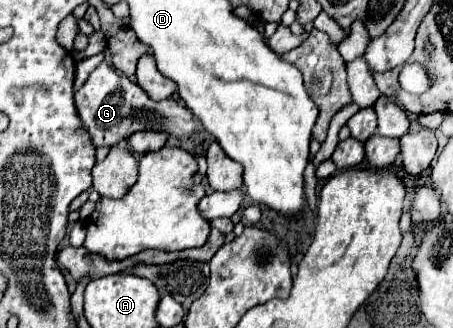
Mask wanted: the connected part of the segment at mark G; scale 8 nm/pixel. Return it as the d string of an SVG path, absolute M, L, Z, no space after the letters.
M102 61L86 79L86 83L76 91L76 109L88 129L96 147L116 145L118 141L130 137L136 131L164 131L176 137L186 137L196 129L192 113L182 107L176 99L152 101L134 81L112 69L108 61Z

